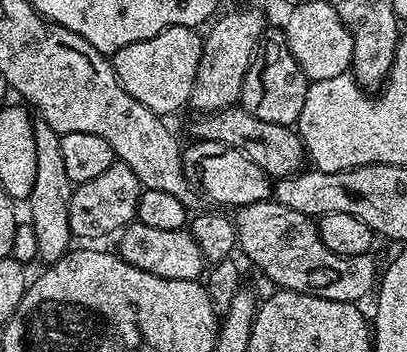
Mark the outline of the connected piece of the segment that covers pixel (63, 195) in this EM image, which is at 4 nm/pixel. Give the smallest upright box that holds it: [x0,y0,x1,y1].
[29,117,73,264]

